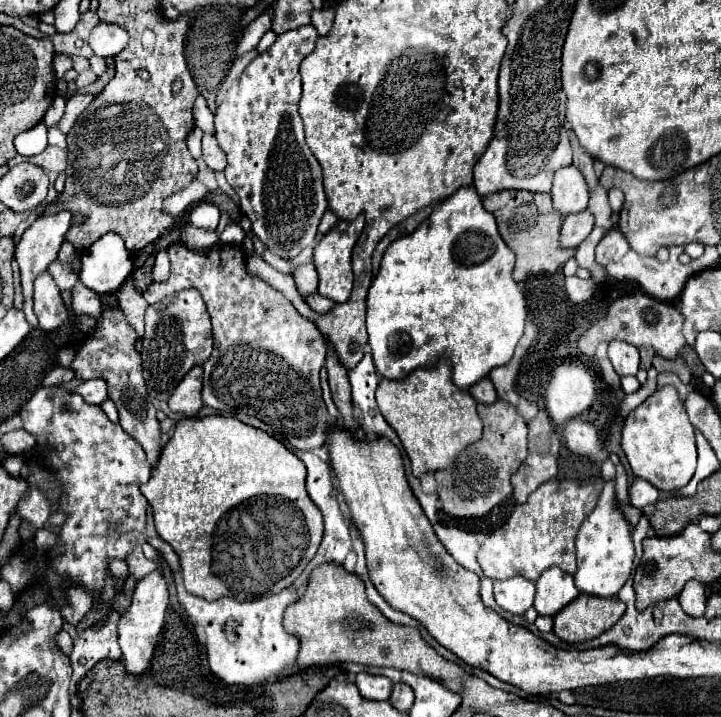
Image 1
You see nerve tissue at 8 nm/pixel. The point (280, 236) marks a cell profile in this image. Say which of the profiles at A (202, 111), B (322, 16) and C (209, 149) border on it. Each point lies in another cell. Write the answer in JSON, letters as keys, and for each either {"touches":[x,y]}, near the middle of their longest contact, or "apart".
{"A":{"touches":[213,123]},"B":{"touches":[315,28]},"C":{"touches":[222,149]}}

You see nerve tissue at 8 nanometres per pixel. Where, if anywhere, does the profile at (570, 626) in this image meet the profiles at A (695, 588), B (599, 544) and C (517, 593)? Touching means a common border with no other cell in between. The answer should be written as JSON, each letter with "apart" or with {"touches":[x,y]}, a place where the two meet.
{"A":"apart","B":{"touches":[597,595]},"C":"apart"}

